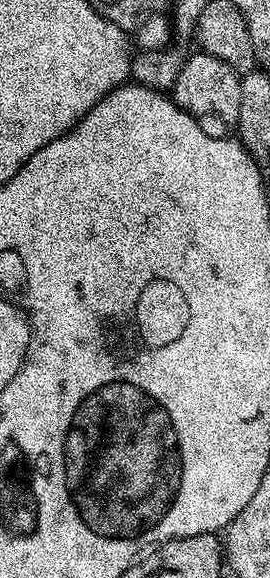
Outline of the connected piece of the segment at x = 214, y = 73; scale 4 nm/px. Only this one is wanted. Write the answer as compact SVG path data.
M195 51L190 58L181 62L178 70L178 78L172 90L172 100L179 109L183 109L188 116L193 117L194 122L204 131L204 135L209 137L229 138L237 130L240 119L240 77L234 69L228 67L220 59L212 55Z

